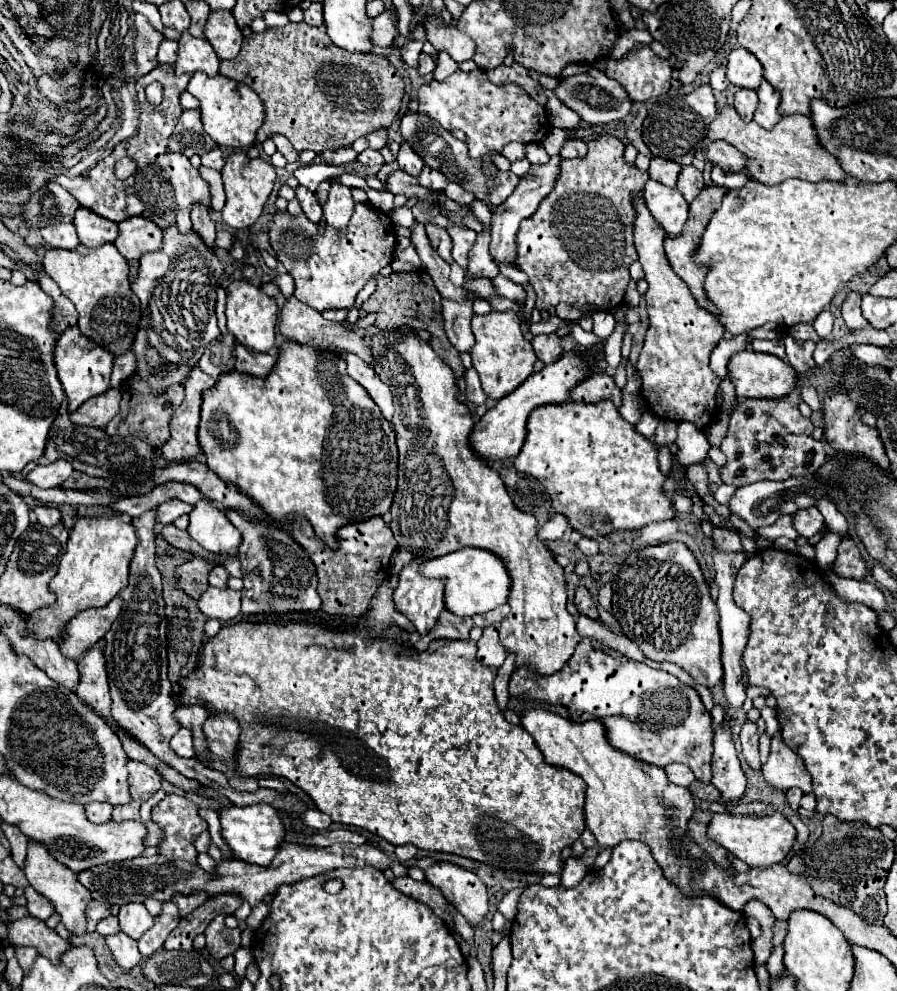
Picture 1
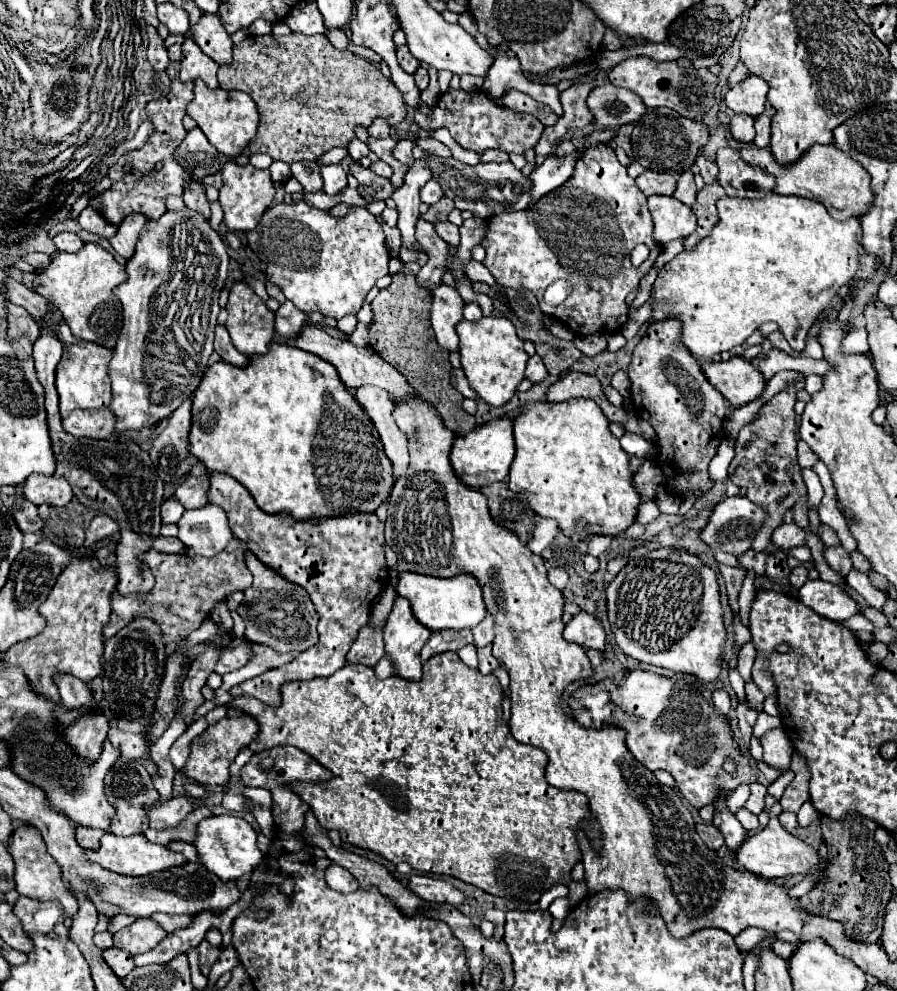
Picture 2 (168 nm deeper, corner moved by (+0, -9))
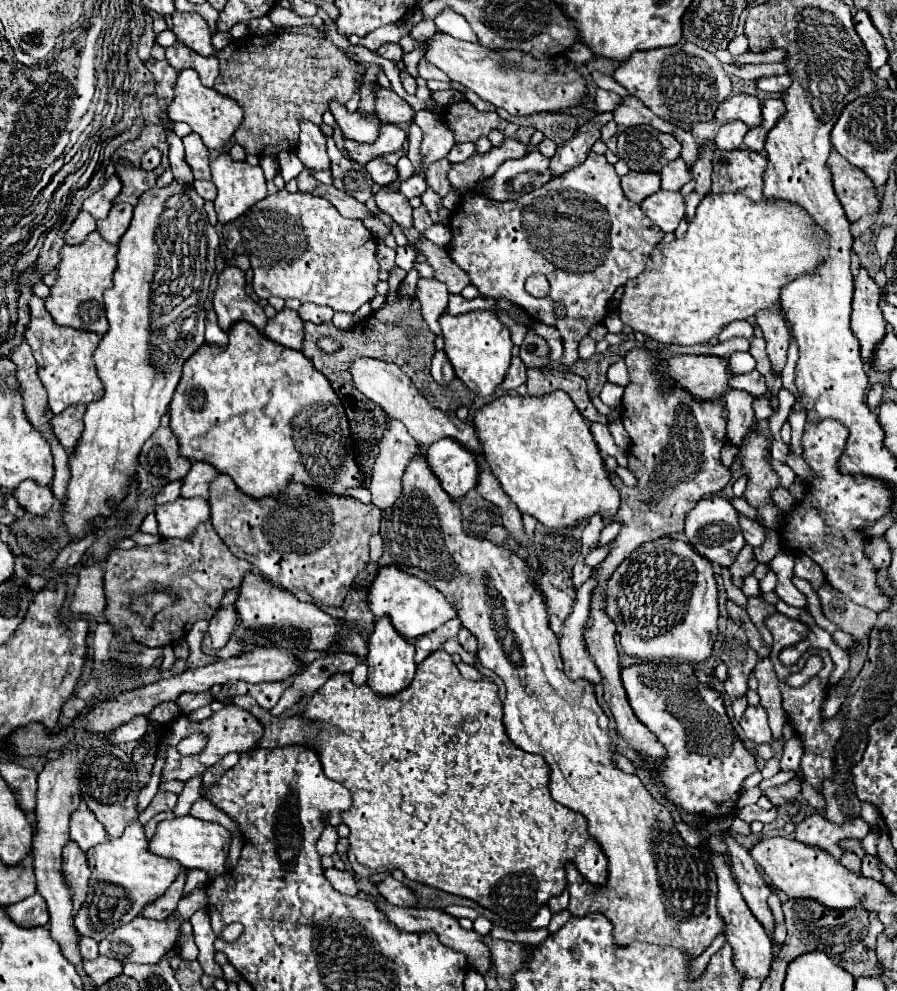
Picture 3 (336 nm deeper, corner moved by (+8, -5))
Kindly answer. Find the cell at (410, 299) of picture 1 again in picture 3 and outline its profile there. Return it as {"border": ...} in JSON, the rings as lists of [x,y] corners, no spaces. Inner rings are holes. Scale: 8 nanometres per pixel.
{"border":[[[394,267],[390,271],[390,277],[388,277],[390,291],[386,295],[384,305],[380,309],[376,309],[366,321],[356,323],[352,329],[342,330],[336,328],[330,321],[322,323],[322,325],[314,325],[310,321],[304,321],[304,349],[302,349],[302,353],[314,363],[314,367],[320,373],[326,375],[326,379],[332,383],[334,391],[338,393],[340,401],[344,403],[346,415],[350,419],[354,443],[356,443],[356,453],[360,455],[360,467],[364,467],[366,475],[372,473],[372,463],[376,459],[376,447],[378,447],[382,429],[376,429],[376,413],[360,413],[360,393],[352,391],[354,387],[352,387],[352,379],[348,375],[348,363],[352,359],[356,359],[356,357],[374,357],[374,359],[384,359],[384,361],[396,363],[412,379],[412,383],[416,387],[420,387],[422,395],[434,407],[438,407],[442,411],[456,411],[458,405],[460,405],[456,397],[448,397],[448,395],[454,395],[454,391],[448,389],[448,387],[438,385],[430,375],[430,361],[432,361],[432,357],[436,353],[436,347],[434,347],[436,335],[424,323],[424,319],[420,315],[420,303],[416,303],[418,299],[416,297],[402,297],[398,293],[400,283],[404,281],[404,277],[406,277],[406,271],[402,267]],[[322,337],[330,337],[330,339],[338,341],[340,349],[336,353],[324,353],[318,347],[318,339],[322,339]]]}

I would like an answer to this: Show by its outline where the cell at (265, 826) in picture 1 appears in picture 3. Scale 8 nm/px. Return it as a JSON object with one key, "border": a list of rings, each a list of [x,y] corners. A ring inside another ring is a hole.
{"border":[[[186,815],[186,817],[174,817],[170,821],[168,819],[162,821],[156,827],[156,833],[154,833],[148,849],[156,855],[180,861],[180,865],[186,869],[192,869],[192,867],[202,869],[208,873],[208,877],[212,881],[226,871],[230,843],[232,843],[232,833],[226,827],[222,827],[220,823],[210,823],[210,821],[196,819],[192,815]]]}

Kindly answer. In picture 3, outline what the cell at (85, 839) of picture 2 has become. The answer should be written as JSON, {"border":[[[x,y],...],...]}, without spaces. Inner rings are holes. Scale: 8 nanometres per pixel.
{"border":[[[68,841],[64,847],[64,871],[68,871],[68,883],[72,883],[72,889],[76,891],[76,909],[80,909],[88,893],[90,865],[86,853],[78,847],[76,841]]]}

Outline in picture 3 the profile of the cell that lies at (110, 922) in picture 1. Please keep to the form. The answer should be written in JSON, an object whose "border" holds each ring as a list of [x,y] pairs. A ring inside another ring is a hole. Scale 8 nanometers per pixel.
{"border":[[[80,937],[80,953],[82,953],[84,959],[96,959],[98,943],[90,937]]]}

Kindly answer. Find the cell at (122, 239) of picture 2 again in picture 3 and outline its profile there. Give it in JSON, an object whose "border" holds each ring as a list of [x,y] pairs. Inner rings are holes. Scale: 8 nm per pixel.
{"border":[[[114,203],[108,217],[98,223],[98,233],[112,245],[118,245],[122,235],[126,233],[130,219],[132,219],[132,205],[130,203]]]}

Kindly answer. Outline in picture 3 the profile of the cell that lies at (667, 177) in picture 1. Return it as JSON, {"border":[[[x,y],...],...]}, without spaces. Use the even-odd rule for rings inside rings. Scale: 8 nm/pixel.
{"border":[[[630,171],[628,175],[622,177],[622,189],[630,201],[640,203],[642,199],[646,199],[648,195],[652,195],[660,189],[660,175]]]}

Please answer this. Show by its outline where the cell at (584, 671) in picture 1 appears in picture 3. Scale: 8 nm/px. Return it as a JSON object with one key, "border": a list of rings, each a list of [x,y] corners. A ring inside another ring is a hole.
{"border":[[[652,663],[624,667],[622,683],[636,717],[656,735],[656,739],[664,745],[666,753],[670,755],[664,759],[664,763],[660,763],[660,767],[656,767],[658,779],[666,789],[666,797],[686,813],[712,815],[712,817],[730,815],[736,807],[742,781],[756,771],[756,759],[738,739],[724,711],[720,693],[700,683],[698,677],[694,675],[694,669],[688,663],[674,667],[652,665]]]}

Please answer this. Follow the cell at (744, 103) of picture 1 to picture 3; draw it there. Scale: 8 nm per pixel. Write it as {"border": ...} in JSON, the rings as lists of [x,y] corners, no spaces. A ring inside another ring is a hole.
{"border":[[[728,121],[720,127],[720,131],[714,139],[714,145],[718,149],[724,149],[724,151],[738,149],[742,145],[742,139],[744,139],[746,131],[748,131],[748,127],[742,121]]]}

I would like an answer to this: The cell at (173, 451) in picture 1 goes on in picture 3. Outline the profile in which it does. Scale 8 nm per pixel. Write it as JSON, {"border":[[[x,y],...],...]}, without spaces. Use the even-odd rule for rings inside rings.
{"border":[[[166,413],[158,431],[144,443],[140,457],[140,467],[146,471],[146,479],[154,487],[164,487],[166,483],[178,481],[190,469],[190,461],[178,453],[178,439],[170,429],[170,415]]]}

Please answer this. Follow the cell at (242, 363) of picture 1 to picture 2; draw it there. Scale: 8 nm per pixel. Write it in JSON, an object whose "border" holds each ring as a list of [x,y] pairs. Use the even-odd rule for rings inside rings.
{"border":[[[216,325],[214,349],[216,349],[216,353],[218,353],[224,361],[228,361],[228,363],[232,363],[232,365],[236,365],[236,367],[244,367],[244,365],[248,363],[248,357],[242,355],[242,353],[230,343],[230,335],[228,335],[228,331],[226,331],[224,325]]]}

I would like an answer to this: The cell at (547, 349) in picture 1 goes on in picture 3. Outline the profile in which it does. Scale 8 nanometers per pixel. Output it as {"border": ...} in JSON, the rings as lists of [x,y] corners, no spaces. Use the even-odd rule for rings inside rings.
{"border":[[[512,357],[512,365],[506,373],[506,379],[502,383],[502,389],[506,391],[514,391],[518,389],[522,383],[526,383],[526,365],[522,363],[520,357]]]}

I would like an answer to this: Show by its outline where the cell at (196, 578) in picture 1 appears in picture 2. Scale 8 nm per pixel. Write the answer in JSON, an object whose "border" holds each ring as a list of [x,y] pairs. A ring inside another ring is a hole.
{"border":[[[232,539],[228,543],[228,547],[220,555],[216,555],[216,557],[192,555],[192,551],[172,553],[172,555],[160,553],[160,551],[154,551],[154,549],[146,551],[140,557],[140,561],[146,563],[150,569],[154,569],[156,583],[154,583],[150,595],[148,593],[144,593],[144,595],[120,595],[118,591],[112,593],[112,615],[110,615],[108,625],[104,627],[104,639],[116,635],[122,629],[122,625],[126,627],[136,617],[150,617],[152,621],[158,623],[158,627],[160,627],[160,631],[164,635],[164,641],[180,641],[182,637],[186,637],[188,633],[192,633],[194,629],[198,629],[204,623],[204,619],[210,617],[210,613],[216,607],[216,603],[226,601],[226,597],[230,593],[234,593],[234,591],[246,591],[252,585],[252,575],[250,575],[246,563],[244,563],[244,553],[246,553],[246,547],[244,547],[244,543],[240,543],[240,539]]]}

